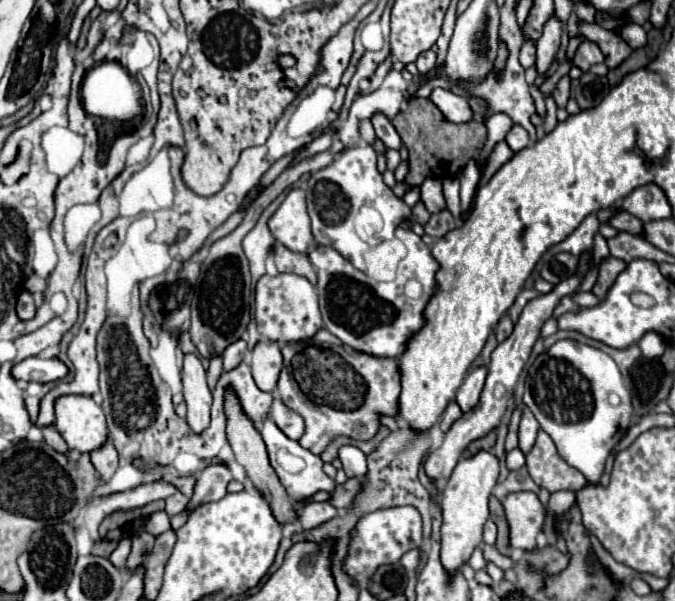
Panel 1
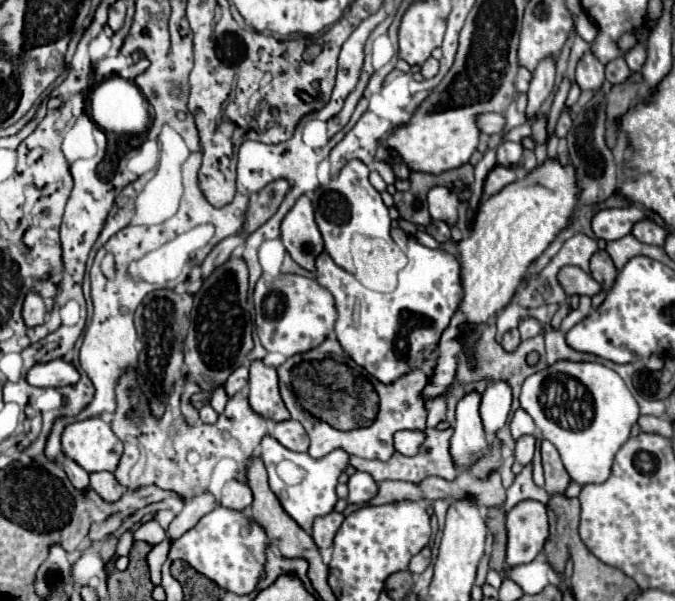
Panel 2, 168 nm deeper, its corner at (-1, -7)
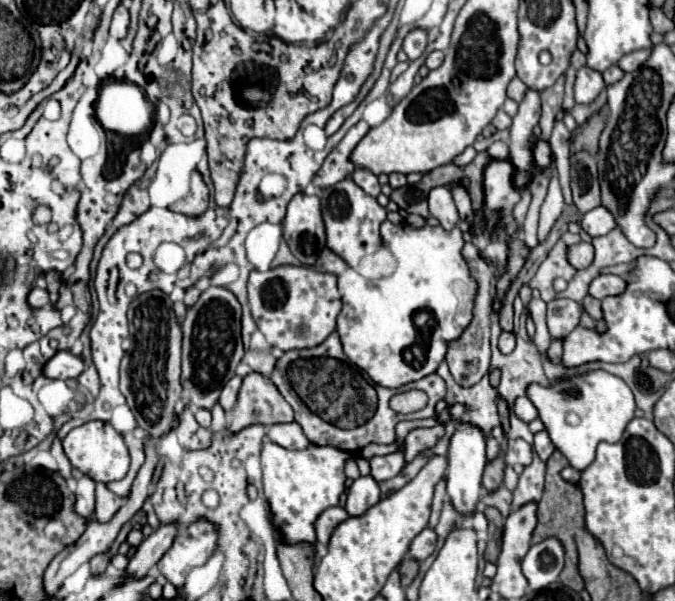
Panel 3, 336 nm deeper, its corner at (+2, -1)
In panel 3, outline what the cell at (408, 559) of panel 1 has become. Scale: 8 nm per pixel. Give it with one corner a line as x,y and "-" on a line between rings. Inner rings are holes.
426,527
422,529
422,533
418,533
410,545
410,551
408,555
416,561
424,561
428,555
432,555
432,551
436,549
436,541
438,541
438,535
434,529

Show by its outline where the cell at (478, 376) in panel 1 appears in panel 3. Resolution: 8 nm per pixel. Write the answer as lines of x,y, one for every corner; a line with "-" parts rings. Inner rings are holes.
460,423
448,445
448,461
450,463
446,473
446,481
448,481
446,493
450,497
450,503
458,513
474,515
482,495
482,473
486,467
486,435
470,423

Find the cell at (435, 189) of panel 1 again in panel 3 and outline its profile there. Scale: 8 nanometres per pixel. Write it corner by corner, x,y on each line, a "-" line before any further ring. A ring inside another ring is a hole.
434,187
428,195
428,205
430,205
430,215
436,217
444,229
452,229
460,221
448,187

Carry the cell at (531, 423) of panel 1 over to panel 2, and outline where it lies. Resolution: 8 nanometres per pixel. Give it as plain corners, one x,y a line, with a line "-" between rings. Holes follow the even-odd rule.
523,435
521,439
517,439
515,459
517,459
523,467
533,461
533,453
535,453
535,435

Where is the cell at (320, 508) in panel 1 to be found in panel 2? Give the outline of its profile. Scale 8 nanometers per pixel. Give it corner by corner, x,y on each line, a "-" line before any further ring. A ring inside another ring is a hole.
335,511
329,513
329,515
321,515
321,517
315,519
313,529
311,529
311,537
313,537
315,545
321,551
333,545
333,539
335,539
335,535
337,535
343,519
345,519
343,513
335,513

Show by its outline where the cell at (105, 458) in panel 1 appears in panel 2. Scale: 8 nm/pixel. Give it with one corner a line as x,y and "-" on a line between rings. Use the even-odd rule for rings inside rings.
99,471
99,473
89,473
91,487
105,499
105,501
117,501
123,493
125,487
121,487
111,471

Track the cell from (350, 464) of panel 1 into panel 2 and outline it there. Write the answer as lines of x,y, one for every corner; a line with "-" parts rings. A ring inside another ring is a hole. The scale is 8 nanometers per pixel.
355,471
349,481
349,501
351,503
367,503
377,493
377,483
371,475
365,475
365,471

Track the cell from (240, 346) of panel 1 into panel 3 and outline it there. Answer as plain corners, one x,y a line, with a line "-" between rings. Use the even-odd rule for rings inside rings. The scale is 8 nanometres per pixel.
232,377
226,385
224,385
224,389
222,389
222,395
220,395
220,405
222,405
222,409
228,413
232,407
234,407
234,403
236,403
236,397
238,397
238,389
240,389
240,377

